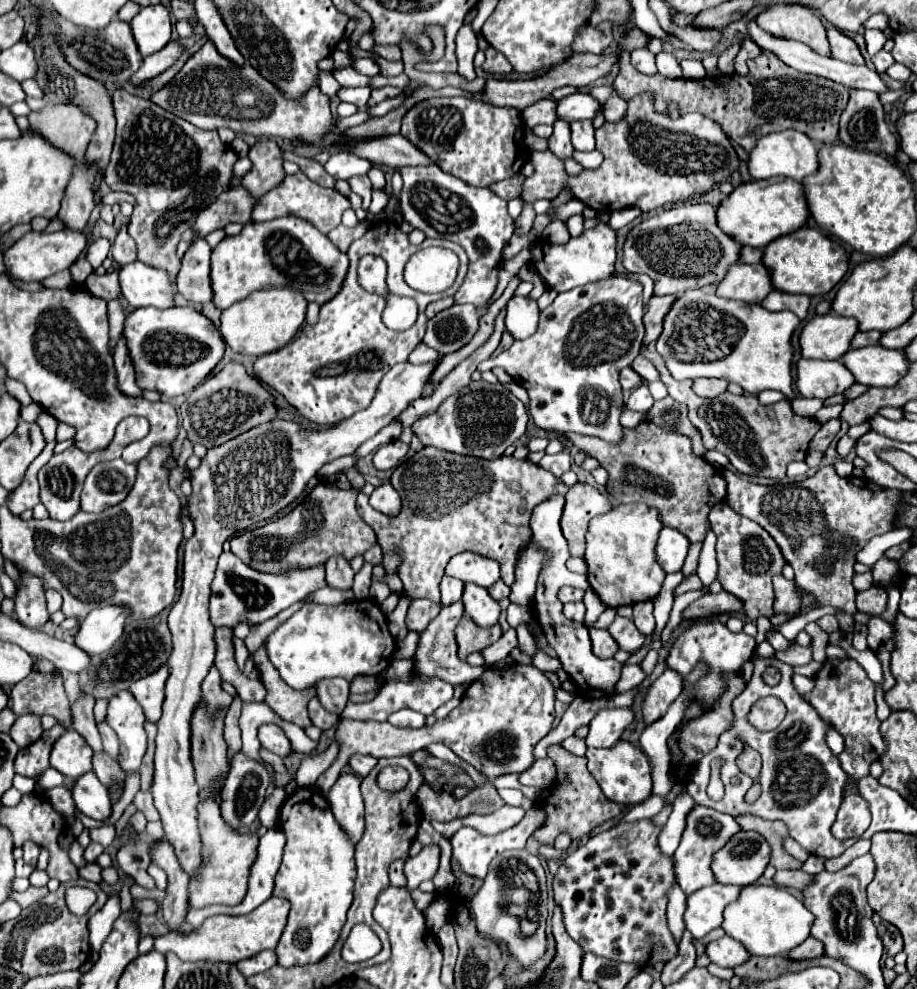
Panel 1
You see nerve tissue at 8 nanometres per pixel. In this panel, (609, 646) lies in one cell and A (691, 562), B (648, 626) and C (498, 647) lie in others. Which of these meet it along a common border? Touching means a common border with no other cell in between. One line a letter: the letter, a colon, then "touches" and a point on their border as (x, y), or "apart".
A: apart
B: apart
C: apart

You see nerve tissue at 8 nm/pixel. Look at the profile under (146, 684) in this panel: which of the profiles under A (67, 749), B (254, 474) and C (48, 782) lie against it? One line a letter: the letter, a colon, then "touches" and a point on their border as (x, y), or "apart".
A: apart
B: touches (164, 692)
C: apart

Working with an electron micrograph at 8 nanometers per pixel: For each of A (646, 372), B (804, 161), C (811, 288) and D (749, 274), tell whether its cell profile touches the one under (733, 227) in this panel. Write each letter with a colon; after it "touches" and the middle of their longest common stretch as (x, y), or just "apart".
A: apart
B: touches (780, 175)
C: touches (784, 235)
D: apart

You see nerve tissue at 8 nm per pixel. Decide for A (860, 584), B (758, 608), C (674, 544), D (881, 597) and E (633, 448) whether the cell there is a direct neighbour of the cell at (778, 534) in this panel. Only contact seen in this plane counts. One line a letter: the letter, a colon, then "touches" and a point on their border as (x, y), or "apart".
A: touches (852, 583)
B: touches (759, 525)
C: apart
D: touches (854, 601)
E: touches (726, 484)

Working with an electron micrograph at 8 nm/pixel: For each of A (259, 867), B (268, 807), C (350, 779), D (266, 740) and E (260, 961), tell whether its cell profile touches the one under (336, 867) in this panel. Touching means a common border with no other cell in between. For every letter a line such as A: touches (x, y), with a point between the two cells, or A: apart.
A: touches (281, 858)
B: touches (279, 810)
C: touches (338, 821)
D: apart
E: touches (277, 956)

